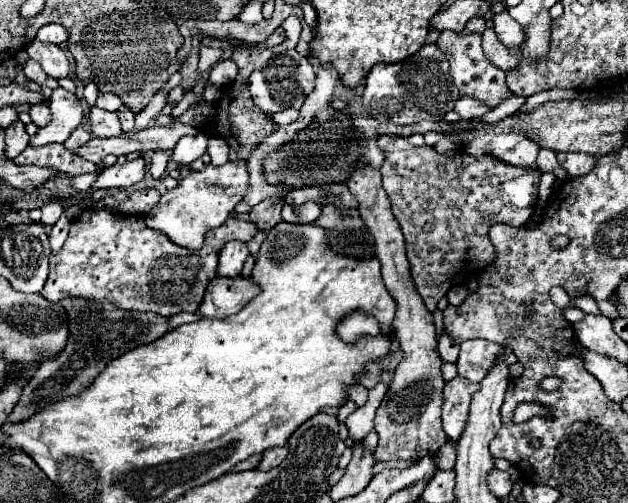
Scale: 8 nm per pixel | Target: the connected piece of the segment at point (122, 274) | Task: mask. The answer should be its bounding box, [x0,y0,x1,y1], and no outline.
[39,208,259,316]

